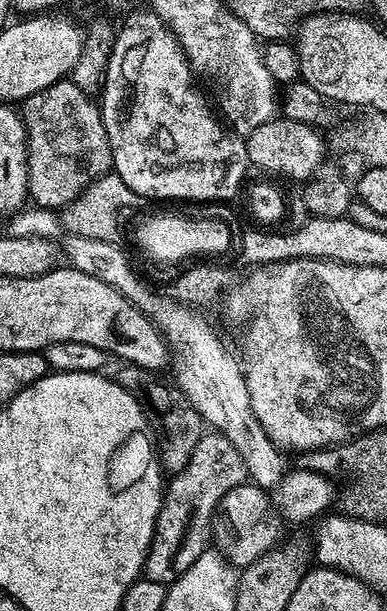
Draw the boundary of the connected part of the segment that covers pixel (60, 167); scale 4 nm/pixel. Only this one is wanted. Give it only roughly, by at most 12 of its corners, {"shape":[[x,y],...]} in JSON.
{"shape":[[60,79],[20,108],[29,194],[64,209],[113,171],[101,108]]}

